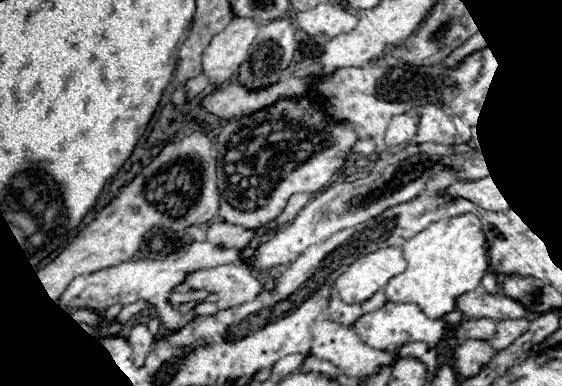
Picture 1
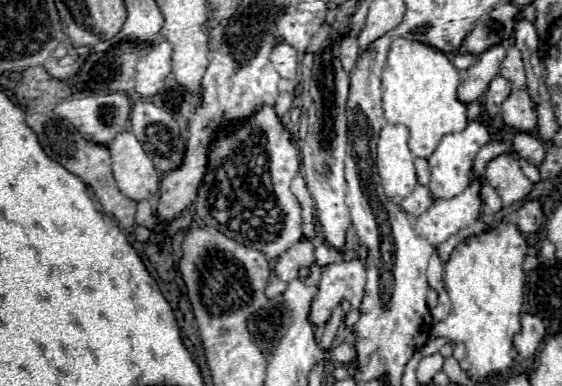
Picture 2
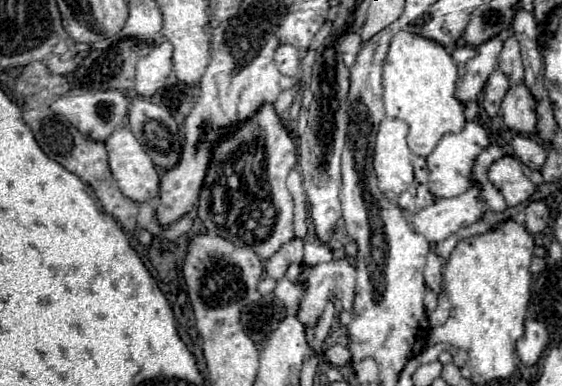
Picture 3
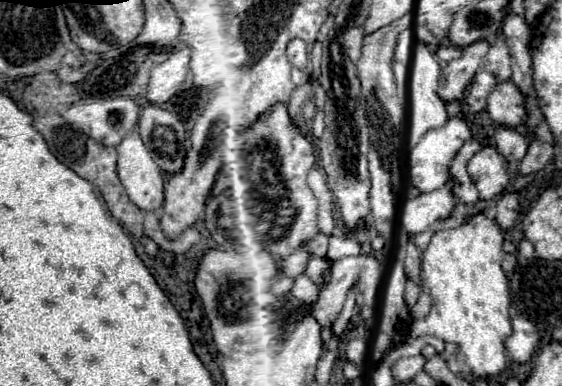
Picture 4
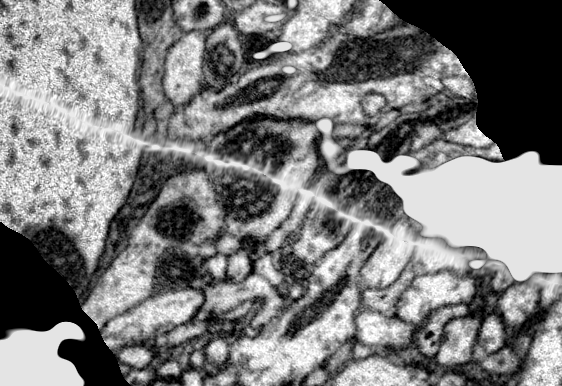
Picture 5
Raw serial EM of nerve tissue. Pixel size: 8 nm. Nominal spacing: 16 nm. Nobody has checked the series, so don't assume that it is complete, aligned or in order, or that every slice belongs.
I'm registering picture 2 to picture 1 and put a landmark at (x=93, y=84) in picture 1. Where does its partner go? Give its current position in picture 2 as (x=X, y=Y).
(x=91, y=302)

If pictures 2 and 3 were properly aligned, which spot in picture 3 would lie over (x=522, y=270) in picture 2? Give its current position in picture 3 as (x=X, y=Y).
(x=529, y=272)

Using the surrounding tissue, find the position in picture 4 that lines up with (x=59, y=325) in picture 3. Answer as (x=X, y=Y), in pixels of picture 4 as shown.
(x=64, y=329)

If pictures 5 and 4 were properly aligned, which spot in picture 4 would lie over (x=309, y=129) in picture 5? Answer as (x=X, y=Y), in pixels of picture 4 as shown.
(x=275, y=121)

